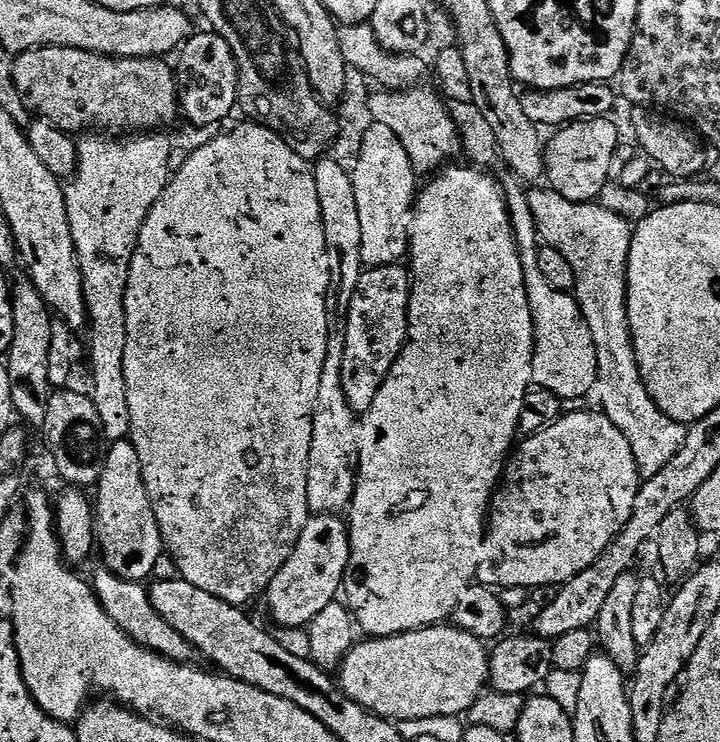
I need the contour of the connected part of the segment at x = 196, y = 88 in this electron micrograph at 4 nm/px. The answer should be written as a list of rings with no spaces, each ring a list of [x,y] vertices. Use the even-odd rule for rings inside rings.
[[[216,30],[191,35],[182,46],[179,53],[180,65],[175,65],[176,85],[180,88],[180,107],[185,117],[189,116],[196,124],[216,124],[219,120],[227,118],[237,107],[237,96],[242,87],[240,81],[240,68],[236,65],[236,56],[232,53],[232,44]]]

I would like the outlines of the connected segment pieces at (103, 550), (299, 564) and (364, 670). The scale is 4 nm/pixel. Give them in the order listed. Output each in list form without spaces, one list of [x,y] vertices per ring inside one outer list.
[[[128,438],[117,439],[113,444],[116,445],[102,459],[100,481],[94,489],[95,547],[98,556],[100,552],[104,559],[103,567],[113,572],[118,579],[144,582],[155,570],[160,555],[165,555],[164,539],[158,530],[158,518],[154,518],[154,510],[142,482],[138,450],[134,450]]]
[[[316,514],[306,522],[290,558],[268,583],[266,597],[277,625],[304,628],[326,606],[337,603],[350,558],[349,525],[340,514]]]
[[[441,622],[393,636],[362,640],[344,657],[338,669],[338,683],[351,700],[369,712],[399,722],[460,716],[469,711],[464,705],[464,660],[440,660],[440,654],[450,652],[450,648],[456,652],[456,644],[464,646],[464,640],[456,634],[456,626]]]

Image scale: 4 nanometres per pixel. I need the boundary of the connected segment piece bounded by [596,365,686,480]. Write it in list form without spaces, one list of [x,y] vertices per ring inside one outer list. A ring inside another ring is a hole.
[[[596,368],[598,393],[604,416],[626,434],[626,442],[630,442],[630,450],[634,450],[636,469],[644,480],[652,480],[684,447],[686,435],[685,425],[674,418],[662,414],[649,394],[644,380],[640,376],[640,368]]]

